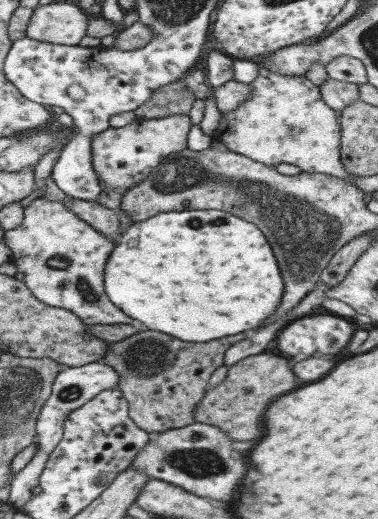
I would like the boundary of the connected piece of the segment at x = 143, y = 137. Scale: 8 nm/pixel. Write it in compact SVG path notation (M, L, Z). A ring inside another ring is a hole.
M189 114L134 120L124 128L108 127L104 132L90 135L92 168L100 187L110 187L122 193L144 180L148 172L168 154L186 148L188 131L191 129Z

